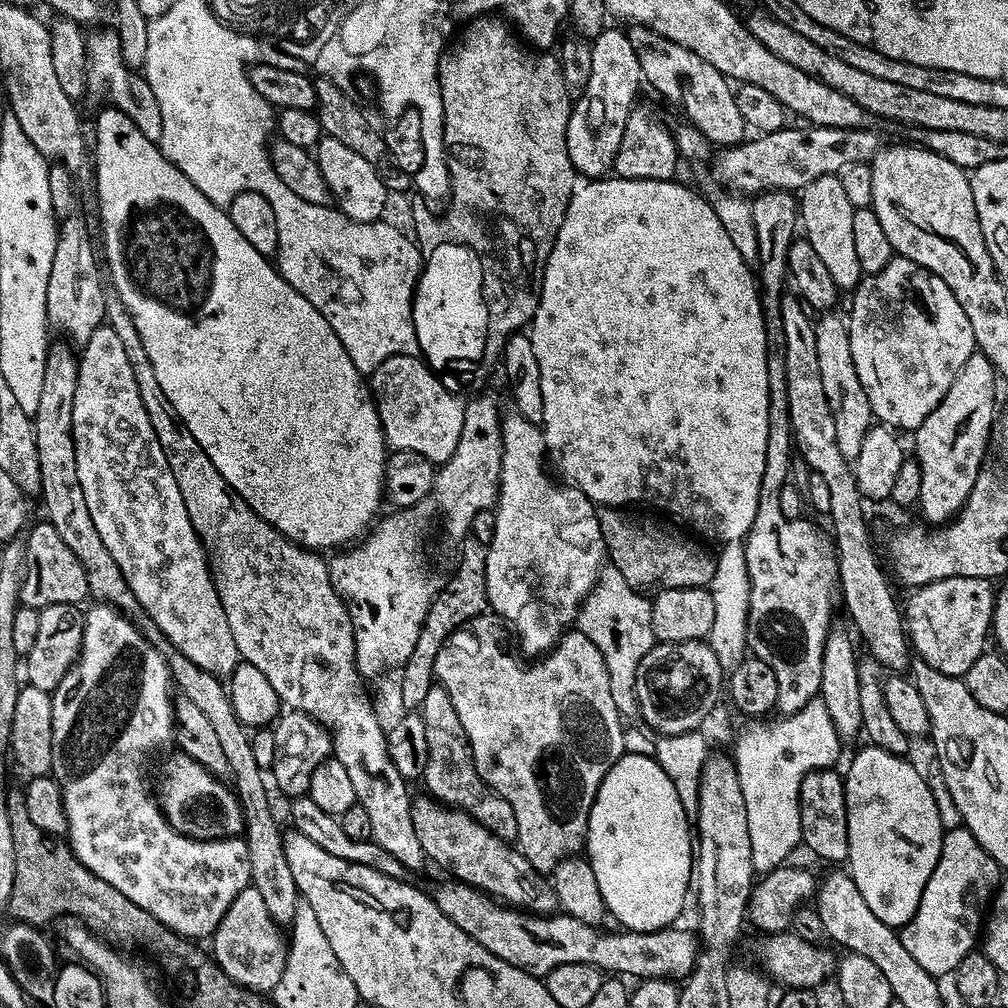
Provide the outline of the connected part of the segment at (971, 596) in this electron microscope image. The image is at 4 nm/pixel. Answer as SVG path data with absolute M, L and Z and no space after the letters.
M972 575L955 576L919 585L904 604L903 619L911 651L942 674L963 678L986 650L992 627L994 588L991 583L975 580Z

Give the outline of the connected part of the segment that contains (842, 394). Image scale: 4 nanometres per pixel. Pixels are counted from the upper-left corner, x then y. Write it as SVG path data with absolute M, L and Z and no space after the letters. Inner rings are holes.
M832 310L825 311L821 320L815 321L816 341L818 342L818 370L822 370L822 390L832 401L832 413L834 414L834 431L838 433L838 450L842 450L842 458L854 462L858 458L862 447L862 440L869 428L874 424L872 407L866 398L866 390L862 382L858 382L858 370L854 370L854 358L850 354L850 338L848 337L848 325L843 315L835 316Z

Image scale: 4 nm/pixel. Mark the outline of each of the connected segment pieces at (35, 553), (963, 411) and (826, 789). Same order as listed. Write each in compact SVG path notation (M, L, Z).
M34 524L26 532L28 569L24 572L24 581L20 587L20 604L42 609L55 604L79 605L80 600L89 599L86 570L74 554L74 550L70 550L70 546L62 542L61 535L58 534L58 530L54 530L52 524Z
M973 354L966 362L966 366L958 370L958 378L954 378L950 390L946 390L946 398L942 398L942 402L938 402L938 406L934 406L934 410L930 410L930 414L920 423L920 427L915 429L914 458L920 463L922 474L918 509L920 508L921 514L929 520L925 520L929 525L940 526L951 520L968 500L971 488L985 463L984 451L988 448L988 436L990 440L994 432L994 421L998 415L996 383L998 377L991 362L982 354Z
M835 767L819 768L802 778L800 787L800 839L820 860L840 866L847 861L850 838L846 818L846 794L843 775Z

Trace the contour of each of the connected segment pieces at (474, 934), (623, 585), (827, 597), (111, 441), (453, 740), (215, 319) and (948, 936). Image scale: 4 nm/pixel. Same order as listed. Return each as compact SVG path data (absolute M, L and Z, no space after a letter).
M449 879L449 884L440 884L434 891L436 905L470 938L474 938L490 954L502 958L502 962L510 962L510 966L518 966L518 970L526 970L532 976L547 978L558 966L571 964L592 964L605 974L619 974L621 977L636 976L637 981L642 980L670 980L680 982L691 975L698 963L700 955L700 941L695 931L687 932L681 926L659 928L653 932L630 932L615 930L616 932L600 932L597 925L587 924L578 918L567 914L537 914L519 908L513 908L480 891L472 884L461 884L459 880Z
M605 566L600 569L596 585L580 605L574 624L582 634L586 634L586 638L590 638L590 642L594 642L594 646L598 646L598 650L602 650L610 674L610 694L621 717L635 717L640 710L636 697L638 662L642 662L657 643L652 629L652 600L645 593L632 589L616 567Z
M770 188L767 192L759 193L751 201L752 213L754 214L754 230L758 234L758 246L760 247L760 259L758 261L758 284L762 289L762 307L764 309L764 331L768 333L768 437L766 438L766 466L764 467L764 473L762 474L762 486L760 487L760 497L758 498L758 510L754 514L754 522L752 523L752 530L749 532L742 544L742 564L746 569L746 576L752 579L752 593L747 593L746 596L746 618L752 621L752 628L756 628L756 624L764 624L764 616L768 616L768 612L780 612L780 616L784 616L784 612L788 612L788 616L792 616L792 624L796 624L796 628L792 628L792 632L788 632L788 636L768 636L768 640L764 640L764 628L760 628L760 636L756 636L756 640L751 640L748 644L756 644L756 651L751 655L759 658L762 662L767 662L768 652L776 652L776 660L780 660L780 668L774 669L774 676L778 678L778 702L776 703L775 711L779 713L781 717L793 716L798 710L802 710L802 706L806 706L811 700L817 699L820 694L820 687L822 686L822 666L823 666L823 646L826 642L828 632L832 626L830 618L832 616L832 604L834 602L834 596L836 600L836 589L838 579L838 561L835 553L832 549L832 542L829 533L818 528L816 525L808 522L806 518L788 519L782 514L781 507L779 505L779 495L782 492L782 486L784 483L790 480L790 455L794 452L794 441L792 439L792 419L788 413L788 395L786 394L786 362L784 361L784 331L782 330L782 314L780 313L780 297L785 295L786 288L784 288L784 280L789 279L788 275L788 250L794 239L794 233L798 228L798 200L796 200L791 191L783 188Z
M109 326L96 328L94 334L90 334L90 338L82 345L78 359L80 369L78 370L78 386L74 390L72 437L74 438L74 458L78 462L78 482L82 482L82 494L86 494L86 507L90 509L90 518L94 518L94 530L98 530L98 535L102 537L102 543L106 545L106 550L110 550L114 562L118 562L130 590L136 595L140 605L144 607L146 615L159 626L160 632L167 637L168 641L177 650L186 654L186 658L190 658L190 662L194 662L194 666L202 666L202 670L221 678L231 677L236 665L241 663L240 651L238 646L234 646L234 634L230 634L230 622L226 622L226 614L220 601L220 594L216 590L214 572L210 567L209 557L206 555L206 549L200 537L192 528L192 523L182 502L182 496L175 486L164 488L164 480L166 484L164 451L154 434L154 426L150 426L150 414L146 414L146 406L142 406L142 394L138 394L138 382L134 382L134 370L131 369L125 347L122 346L122 340L114 334L114 330Z
M439 682L433 683L430 694L426 694L422 715L428 742L428 758L422 777L422 784L426 786L425 791L440 803L469 812L496 836L509 842L515 841L518 824L514 816L514 808L508 800L498 795L481 779L472 758L472 747L468 744L464 727L460 725L454 702Z
M111 106L105 109L96 120L96 196L100 199L100 232L104 235L102 254L108 258L114 289L133 318L150 362L153 363L154 374L158 374L158 382L162 390L166 390L166 398L170 398L180 420L188 427L190 434L194 434L198 446L206 450L210 462L214 462L218 474L226 478L232 491L287 540L293 540L301 548L309 550L340 550L359 541L377 519L380 499L385 499L386 465L390 460L384 428L380 424L380 415L376 413L376 401L372 398L369 385L360 384L362 374L354 366L346 346L342 346L330 322L326 322L326 318L305 296L298 294L294 286L285 282L277 265L269 257L246 242L227 211L206 198L206 194L202 194L202 190L198 190L198 186L194 186L194 182L190 182L190 178L178 166L164 157L157 141L146 138L146 134L138 130L126 113Z
M963 826L947 829L938 866L934 866L934 874L930 874L930 882L926 882L926 890L922 890L918 910L914 918L899 929L900 944L906 946L910 958L937 978L943 978L947 972L948 975L955 973L958 962L977 947L986 909L1001 879L1000 865L990 858L971 830Z

